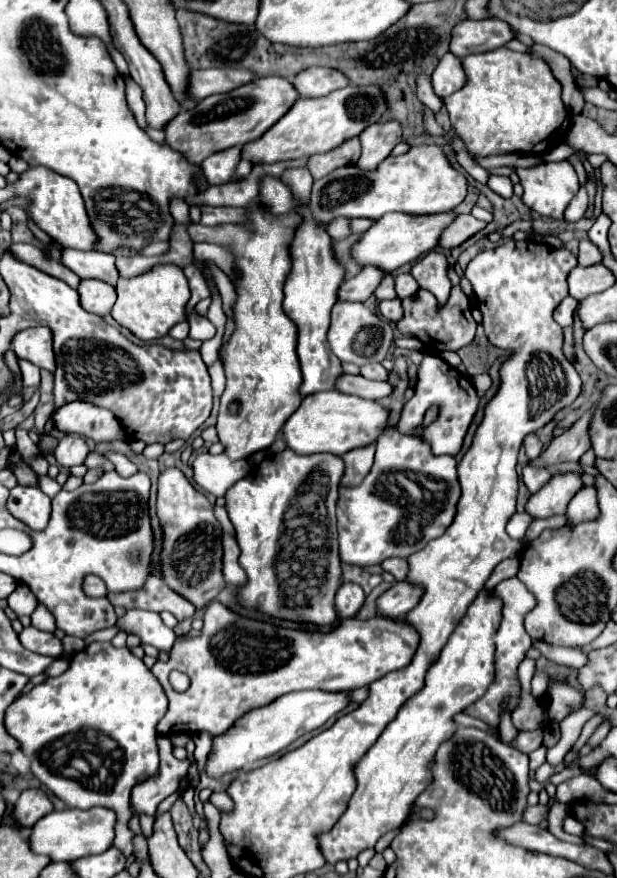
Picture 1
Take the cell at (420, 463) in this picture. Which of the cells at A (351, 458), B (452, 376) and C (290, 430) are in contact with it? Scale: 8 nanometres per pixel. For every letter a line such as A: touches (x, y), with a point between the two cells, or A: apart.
A: touches (368, 471)
B: touches (431, 450)
C: touches (381, 434)

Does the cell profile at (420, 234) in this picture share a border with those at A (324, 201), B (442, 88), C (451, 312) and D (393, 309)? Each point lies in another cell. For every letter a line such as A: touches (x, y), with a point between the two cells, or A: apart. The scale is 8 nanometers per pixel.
A: touches (414, 214)
B: apart
C: apart
D: apart

